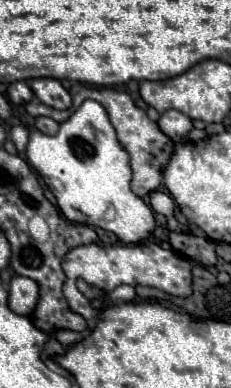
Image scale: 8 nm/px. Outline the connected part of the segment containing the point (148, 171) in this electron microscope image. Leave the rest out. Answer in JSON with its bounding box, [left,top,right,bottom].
[26,84,174,198]

